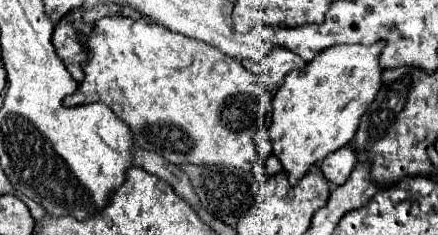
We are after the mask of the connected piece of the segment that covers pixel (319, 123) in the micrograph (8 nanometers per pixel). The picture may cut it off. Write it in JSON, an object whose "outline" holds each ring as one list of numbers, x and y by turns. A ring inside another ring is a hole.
{"outline":[[383,40,369,46,334,45,319,52,305,68,297,68,285,76,283,86,273,98,273,122,267,136,273,144,273,154,281,160,291,184,303,178,311,164,319,164,331,152,333,156,327,156,319,164,325,178,337,186,349,178,357,164,357,150,349,142,357,132,361,116,373,102,373,96,377,96,377,88,381,88,383,68,377,64,377,56,381,56,383,46],[337,148,341,148,341,152,335,152]]}

